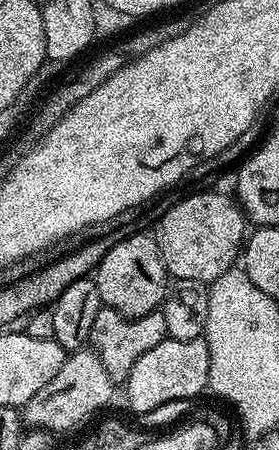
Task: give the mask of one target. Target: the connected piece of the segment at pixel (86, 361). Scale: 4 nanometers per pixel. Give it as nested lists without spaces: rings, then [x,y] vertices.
[[[92,348],[74,350],[66,357],[63,368],[55,372],[51,384],[39,388],[39,392],[35,392],[32,400],[23,407],[23,414],[28,425],[35,430],[73,430],[112,400],[113,389],[113,377],[107,368],[103,368],[103,360],[99,360],[97,351]]]

